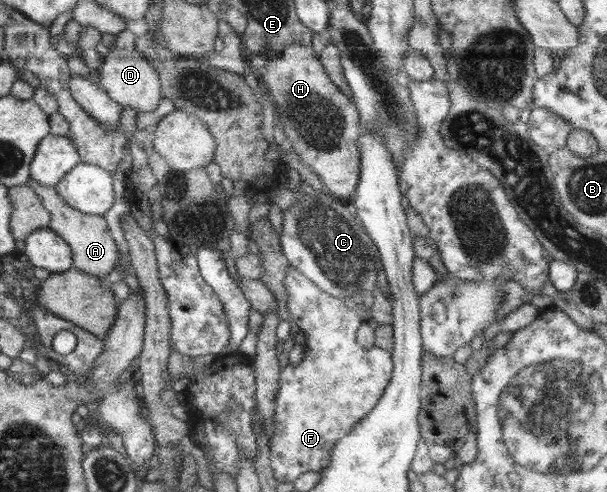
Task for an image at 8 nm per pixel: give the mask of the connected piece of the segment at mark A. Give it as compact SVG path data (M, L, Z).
M32 179L29 184L42 196L46 207L52 212L53 222L51 228L64 237L66 241L69 241L73 247L75 267L78 270L104 280L106 275L110 275L112 271L118 269L121 257L120 249L118 249L116 239L112 237L112 229L110 229L110 225L108 225L108 221L104 216L90 215L76 207L72 207L72 205L66 203L66 199L62 197L57 188L42 185L36 179Z

